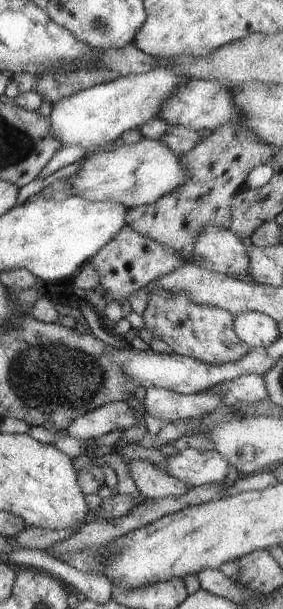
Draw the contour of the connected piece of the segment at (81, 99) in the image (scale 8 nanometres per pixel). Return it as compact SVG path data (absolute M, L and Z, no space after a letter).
M156 68L143 74L121 75L114 81L96 84L63 97L53 103L52 112L47 117L49 135L59 141L61 147L80 145L88 152L93 152L96 147L120 138L124 131L157 117L161 105L180 84L189 79L171 68Z

